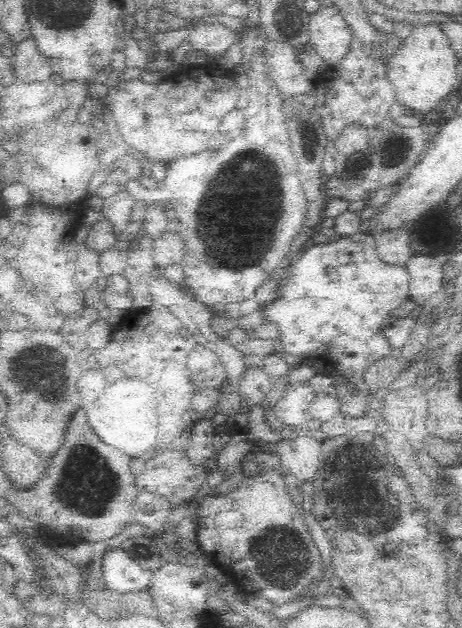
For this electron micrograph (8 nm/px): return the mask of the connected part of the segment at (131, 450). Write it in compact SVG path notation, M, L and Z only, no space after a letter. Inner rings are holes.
M122 378L116 384L108 386L106 392L92 404L86 406L86 416L88 416L88 424L92 426L94 434L108 444L110 448L116 448L120 452L124 452L126 456L132 458L140 458L144 452L152 450L156 444L156 434L158 434L158 414L152 406L152 396L146 398L146 394L154 394L150 392L148 386L144 386L142 382L138 382L136 378ZM122 396L132 396L130 402L132 404L122 404Z

